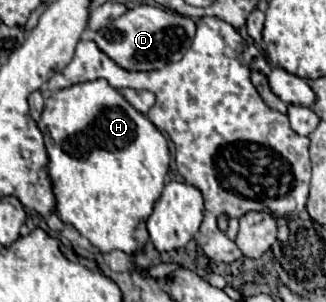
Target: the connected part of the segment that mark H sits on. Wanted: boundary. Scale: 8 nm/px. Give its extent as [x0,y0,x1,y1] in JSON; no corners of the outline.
[38,79,168,255]

